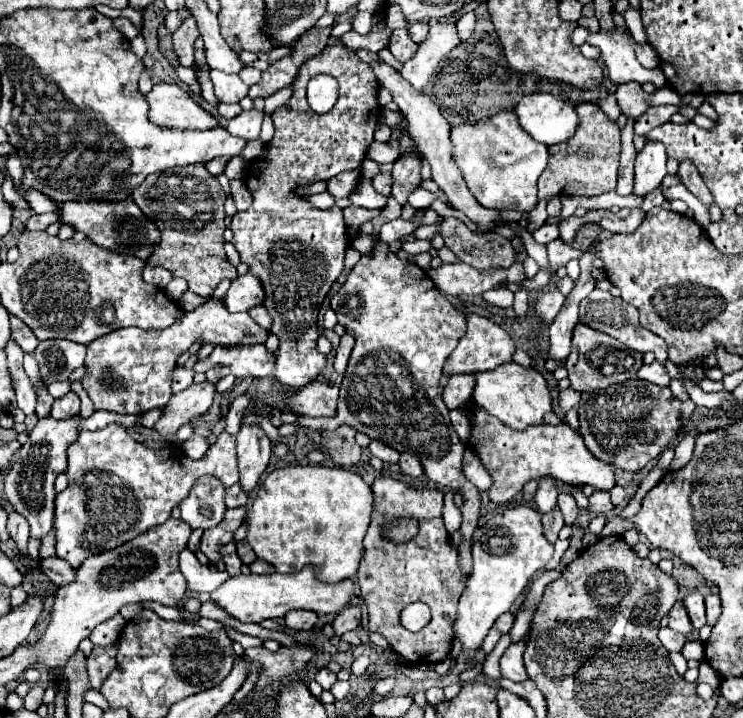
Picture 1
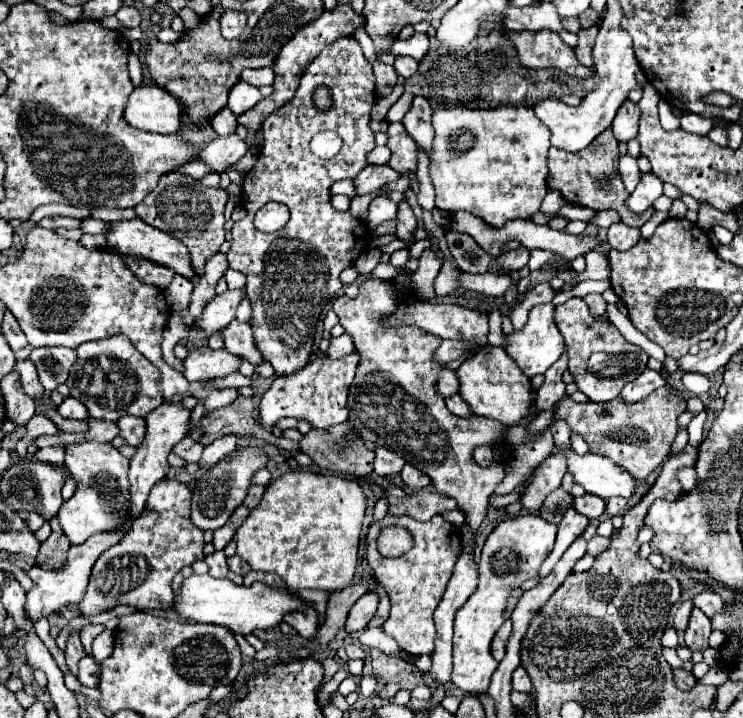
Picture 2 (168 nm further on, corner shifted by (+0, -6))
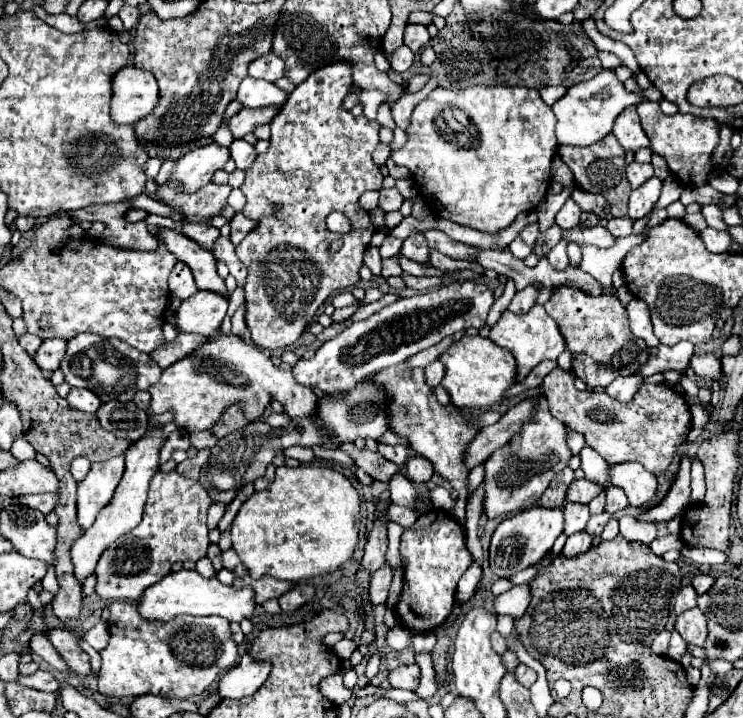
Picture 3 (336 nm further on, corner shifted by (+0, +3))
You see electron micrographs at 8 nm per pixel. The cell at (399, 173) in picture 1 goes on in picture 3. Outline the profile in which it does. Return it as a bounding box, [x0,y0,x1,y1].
[401,232,429,262]

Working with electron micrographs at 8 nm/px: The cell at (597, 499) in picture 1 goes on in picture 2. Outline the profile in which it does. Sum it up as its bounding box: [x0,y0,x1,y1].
[573,493,605,519]

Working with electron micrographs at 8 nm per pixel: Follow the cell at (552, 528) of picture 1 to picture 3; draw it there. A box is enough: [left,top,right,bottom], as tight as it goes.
[541,468,573,508]

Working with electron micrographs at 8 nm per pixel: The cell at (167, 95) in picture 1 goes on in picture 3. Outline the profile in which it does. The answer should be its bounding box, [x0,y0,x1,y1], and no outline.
[111,66,159,124]

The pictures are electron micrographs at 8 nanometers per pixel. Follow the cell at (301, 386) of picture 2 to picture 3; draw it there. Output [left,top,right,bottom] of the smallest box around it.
[291,282,493,396]

